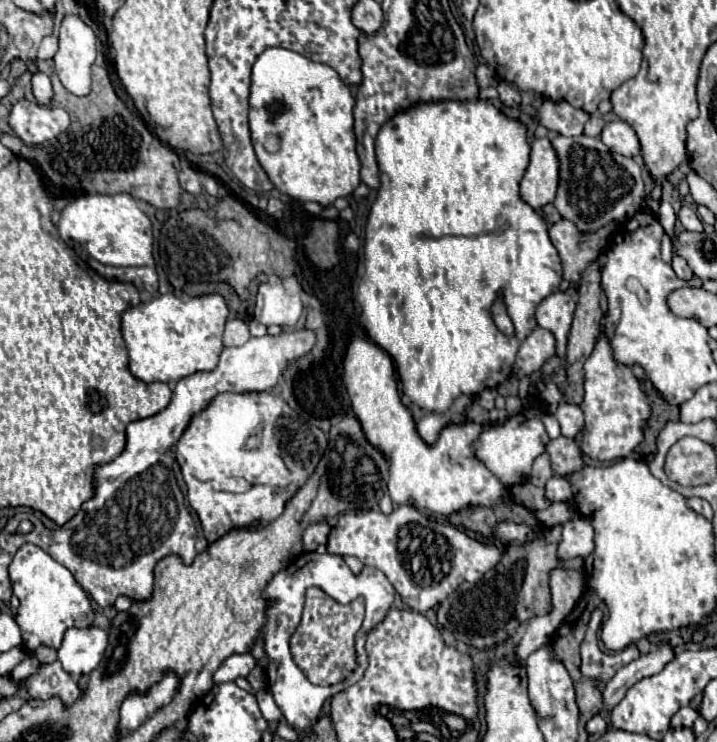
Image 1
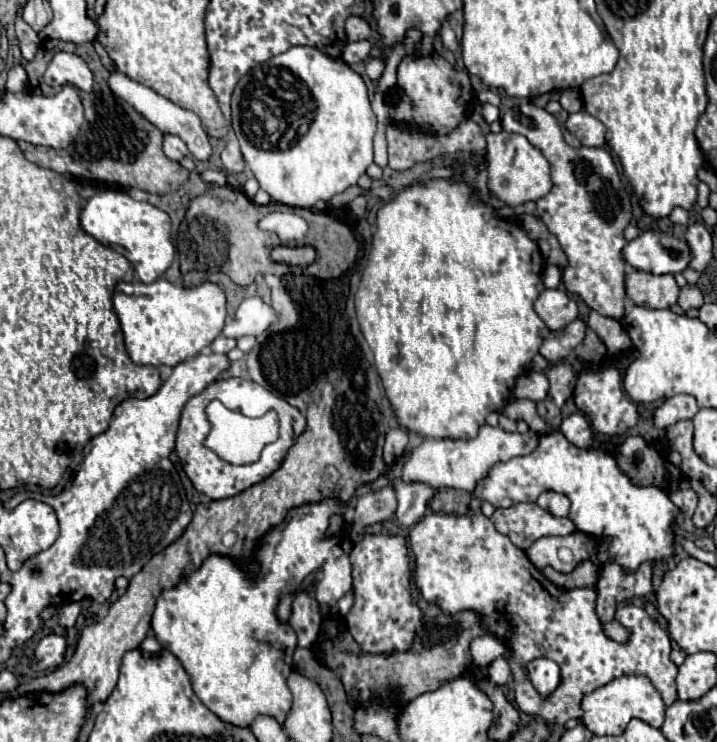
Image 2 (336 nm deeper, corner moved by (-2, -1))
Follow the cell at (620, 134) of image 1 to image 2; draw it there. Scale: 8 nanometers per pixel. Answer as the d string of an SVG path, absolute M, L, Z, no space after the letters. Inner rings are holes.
M585 110L571 114L567 118L569 132L573 132L583 146L605 146L605 134L607 134L607 126L603 126L603 122L599 122L595 116L587 114Z

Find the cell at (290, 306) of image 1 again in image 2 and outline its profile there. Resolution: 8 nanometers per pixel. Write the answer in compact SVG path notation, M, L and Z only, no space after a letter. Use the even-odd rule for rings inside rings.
M251 296L241 302L235 312L235 318L223 328L223 334L231 338L241 338L247 334L259 336L277 320L279 312L271 304L263 302L261 296Z

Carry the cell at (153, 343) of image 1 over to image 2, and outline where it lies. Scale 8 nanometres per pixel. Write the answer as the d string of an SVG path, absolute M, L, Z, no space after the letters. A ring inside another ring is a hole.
M155 280L151 284L143 282L119 282L113 292L113 306L121 320L121 330L125 336L125 346L129 358L141 366L177 366L179 362L197 356L203 348L207 348L225 326L225 294L217 284L205 282L195 288L173 286L169 280Z

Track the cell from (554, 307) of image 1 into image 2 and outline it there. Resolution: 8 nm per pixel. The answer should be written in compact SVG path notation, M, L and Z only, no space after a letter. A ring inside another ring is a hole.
M563 288L545 290L535 302L535 312L549 330L561 330L579 316L577 302L571 300Z

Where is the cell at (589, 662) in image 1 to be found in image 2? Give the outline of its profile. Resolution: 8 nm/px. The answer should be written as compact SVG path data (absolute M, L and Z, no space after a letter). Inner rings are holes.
M471 512L471 516L427 514L409 530L409 546L415 558L415 586L425 602L451 614L475 610L491 634L505 638L511 650L509 666L515 676L517 704L523 712L545 718L551 724L567 722L569 718L581 720L583 698L623 674L649 676L667 706L677 700L677 666L669 658L671 640L655 618L643 608L625 606L629 640L621 644L607 638L595 614L593 590L559 590L553 586L529 562L525 552L499 534L481 512ZM539 656L555 660L563 674L563 682L547 700L539 698L523 670L529 660Z

